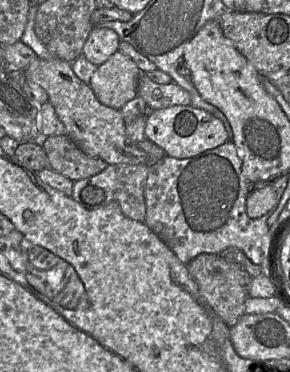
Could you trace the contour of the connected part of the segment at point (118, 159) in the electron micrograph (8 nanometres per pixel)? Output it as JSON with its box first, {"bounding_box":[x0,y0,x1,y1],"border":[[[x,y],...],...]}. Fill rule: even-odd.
{"bounding_box":[25,58,152,165],"border":[[[35,58],[25,69],[27,76],[40,85],[48,94],[59,120],[64,124],[67,136],[88,156],[100,158],[107,164],[152,165],[151,157],[138,149],[126,136],[122,113],[103,105],[89,85],[79,79],[72,70],[71,63],[59,59]]]}

